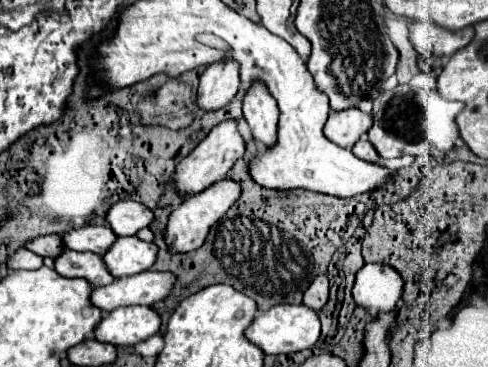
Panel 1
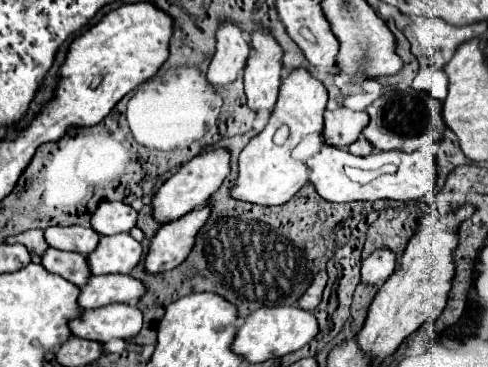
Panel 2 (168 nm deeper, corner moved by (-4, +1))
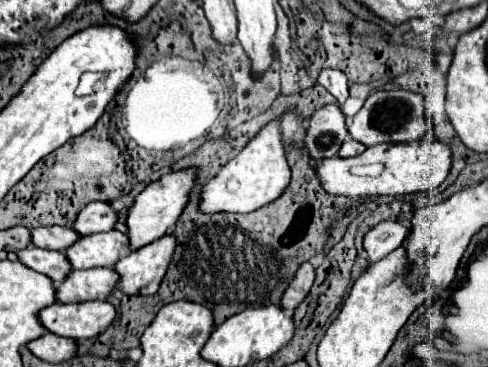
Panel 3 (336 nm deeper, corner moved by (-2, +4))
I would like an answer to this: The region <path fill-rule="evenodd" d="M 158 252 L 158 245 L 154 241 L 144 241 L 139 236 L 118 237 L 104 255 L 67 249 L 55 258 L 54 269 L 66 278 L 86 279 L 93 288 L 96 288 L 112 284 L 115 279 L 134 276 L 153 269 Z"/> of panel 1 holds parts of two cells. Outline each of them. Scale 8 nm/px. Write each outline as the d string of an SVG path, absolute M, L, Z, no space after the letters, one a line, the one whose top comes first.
M139 236L118 237L102 259L118 279L153 269L158 252L154 241L144 241Z
M67 249L55 258L54 269L66 278L83 278L88 280L93 288L106 286L115 281L102 255L94 252L78 252Z

